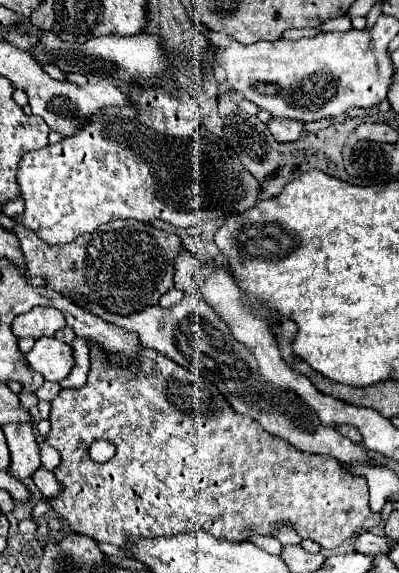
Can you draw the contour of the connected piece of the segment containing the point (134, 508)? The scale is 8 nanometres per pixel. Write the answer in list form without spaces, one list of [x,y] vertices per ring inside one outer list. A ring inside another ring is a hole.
[[[89,342],[89,350],[91,350],[91,368],[89,368],[89,376],[85,386],[81,388],[65,388],[61,390],[53,402],[51,402],[51,432],[45,436],[45,442],[53,448],[57,448],[57,452],[61,454],[61,464],[59,468],[53,472],[59,482],[63,484],[63,492],[53,500],[53,508],[57,510],[59,518],[65,518],[71,526],[73,532],[77,534],[85,534],[97,540],[105,540],[113,546],[123,546],[131,540],[139,540],[139,538],[147,538],[147,536],[175,536],[175,534],[183,534],[183,532],[193,532],[193,530],[205,530],[217,538],[225,538],[231,542],[245,542],[249,536],[253,534],[265,534],[265,536],[273,536],[275,534],[275,520],[285,520],[289,522],[301,538],[311,538],[317,544],[321,544],[323,548],[337,548],[339,544],[343,544],[345,540],[353,538],[355,534],[363,532],[363,530],[371,530],[379,524],[379,514],[371,512],[369,508],[369,492],[367,492],[367,480],[361,476],[351,476],[343,470],[343,466],[333,460],[331,456],[317,456],[317,454],[309,454],[309,452],[301,452],[295,446],[291,446],[287,440],[277,438],[269,432],[265,432],[253,418],[237,414],[225,400],[225,396],[221,396],[221,392],[217,388],[213,388],[213,384],[209,384],[209,380],[185,370],[183,366],[179,366],[177,362],[161,356],[157,350],[153,348],[141,348],[137,360],[131,360],[127,366],[115,364],[109,360],[109,352],[105,352],[99,344]],[[97,438],[103,440],[111,440],[117,448],[115,456],[109,462],[97,464],[89,458],[89,444]]]

